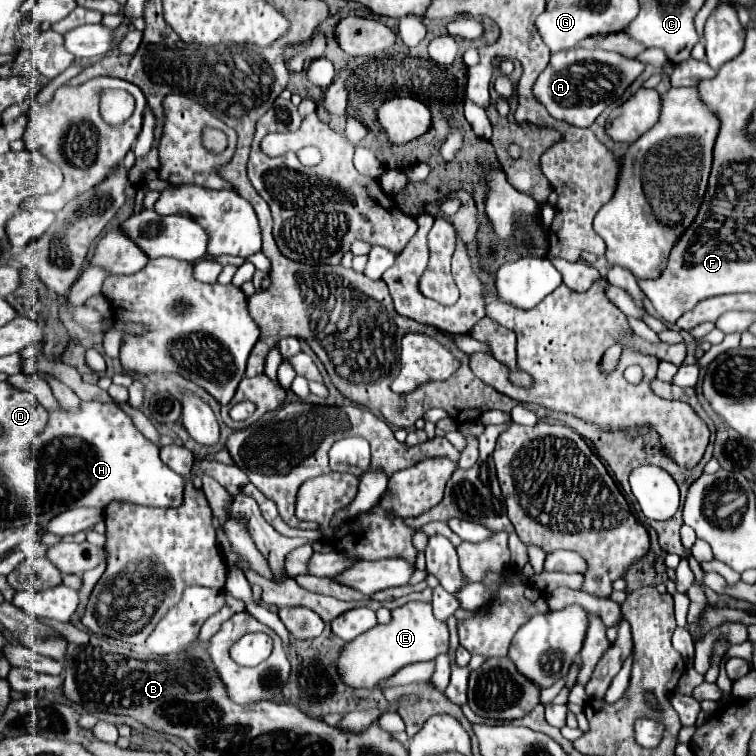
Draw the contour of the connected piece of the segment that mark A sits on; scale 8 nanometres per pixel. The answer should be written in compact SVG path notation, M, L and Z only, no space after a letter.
M604 49L560 51L550 57L548 67L540 73L532 91L534 97L538 97L538 103L542 103L554 119L574 127L590 127L594 119L644 71L644 67L646 65L636 59L628 59Z

